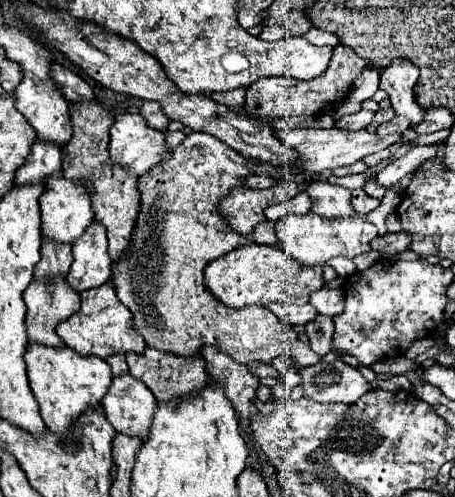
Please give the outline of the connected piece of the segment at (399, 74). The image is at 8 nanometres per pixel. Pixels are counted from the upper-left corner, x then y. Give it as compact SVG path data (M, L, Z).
M393 60L381 74L379 88L391 96L395 116L403 116L411 122L411 130L425 118L425 110L417 106L413 98L413 86L419 78L419 70L407 60Z

